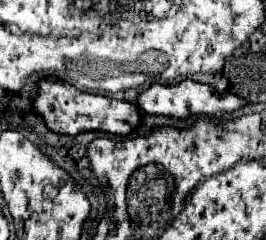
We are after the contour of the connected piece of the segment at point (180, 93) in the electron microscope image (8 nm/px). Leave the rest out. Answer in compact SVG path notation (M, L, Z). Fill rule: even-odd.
M182 80L172 86L152 84L148 90L140 92L136 98L136 106L146 114L164 114L174 118L188 118L190 114L216 114L216 112L234 112L242 108L246 102L234 94L218 94L216 88L198 84L194 80Z

